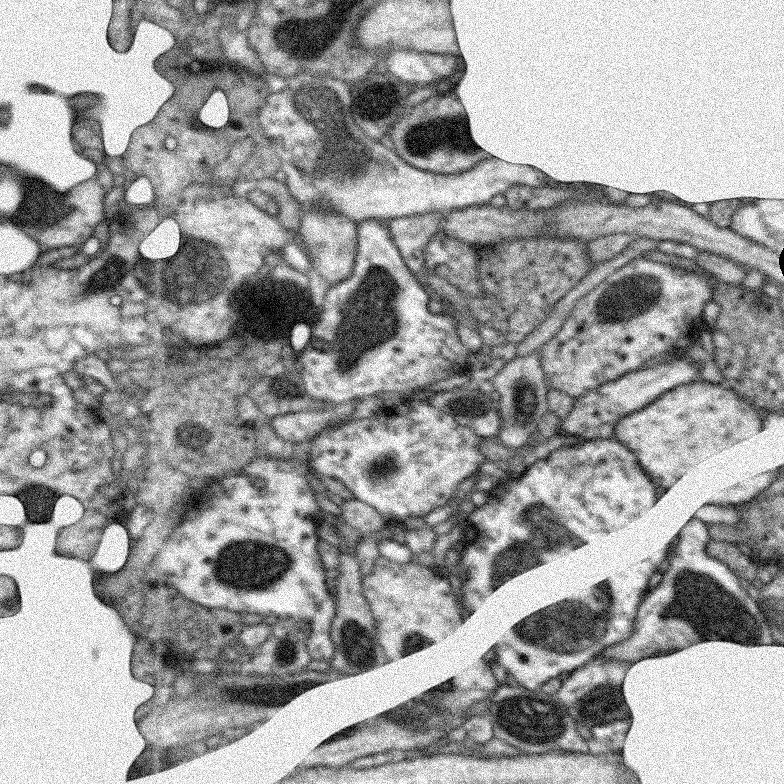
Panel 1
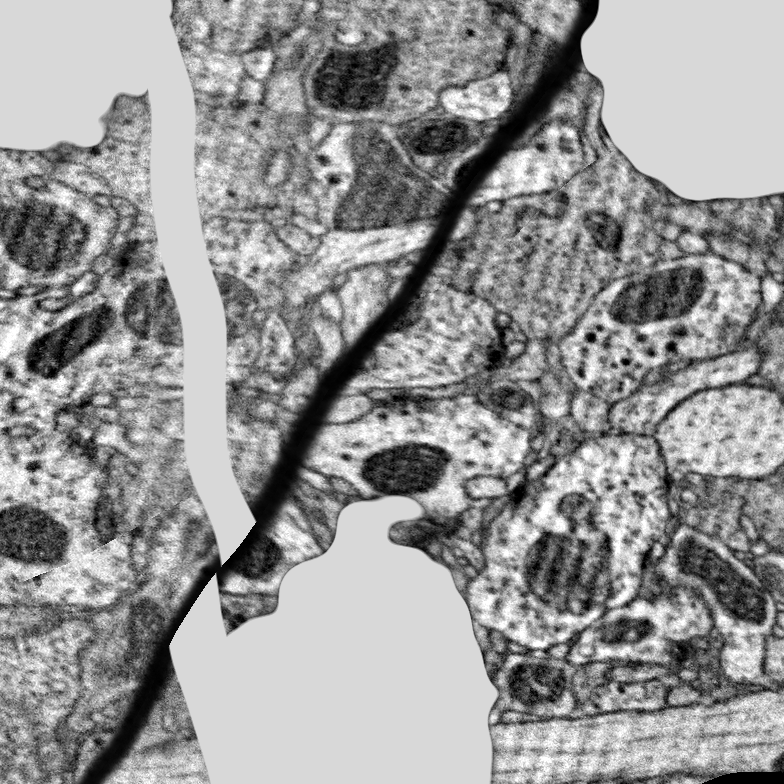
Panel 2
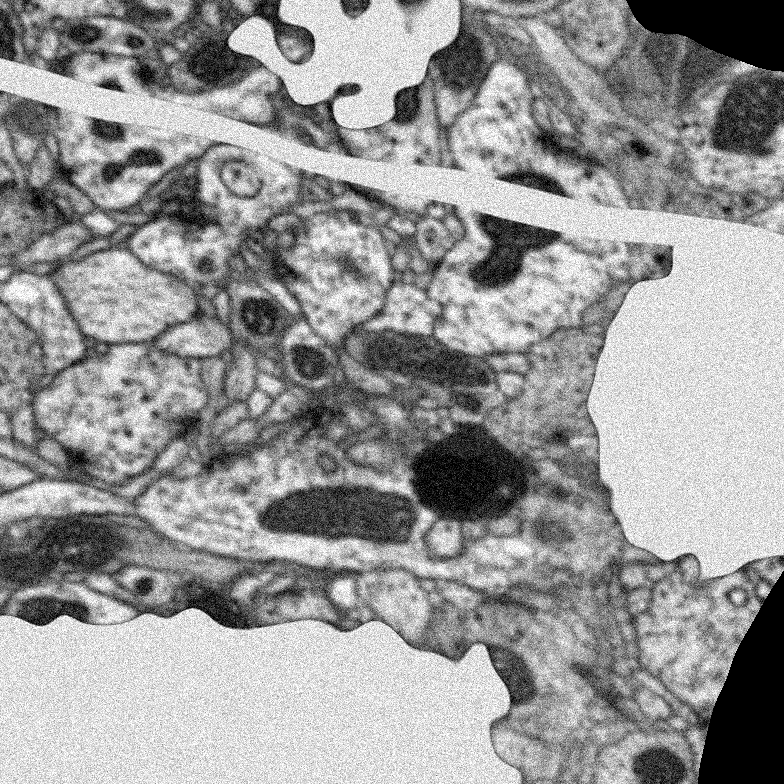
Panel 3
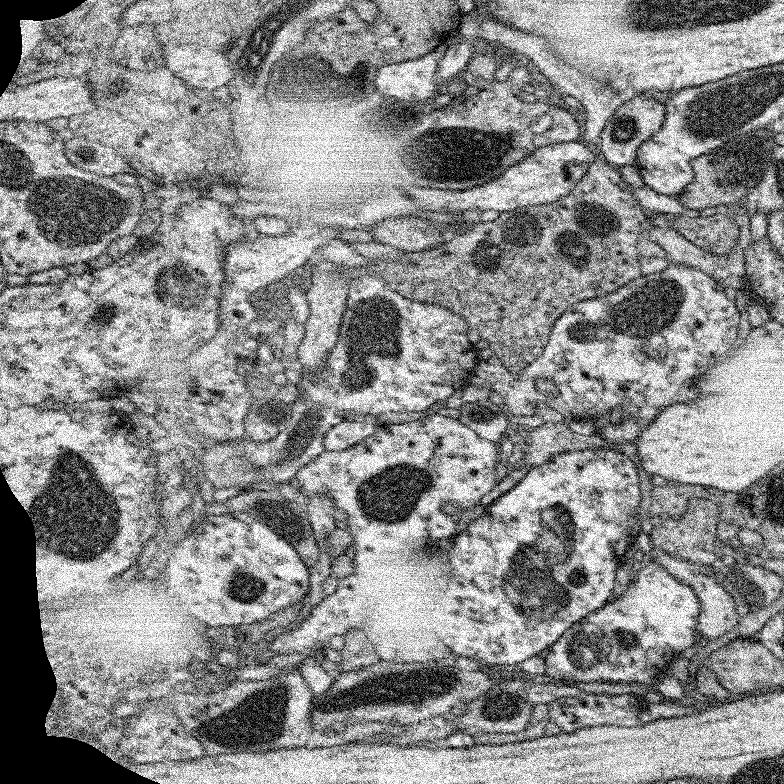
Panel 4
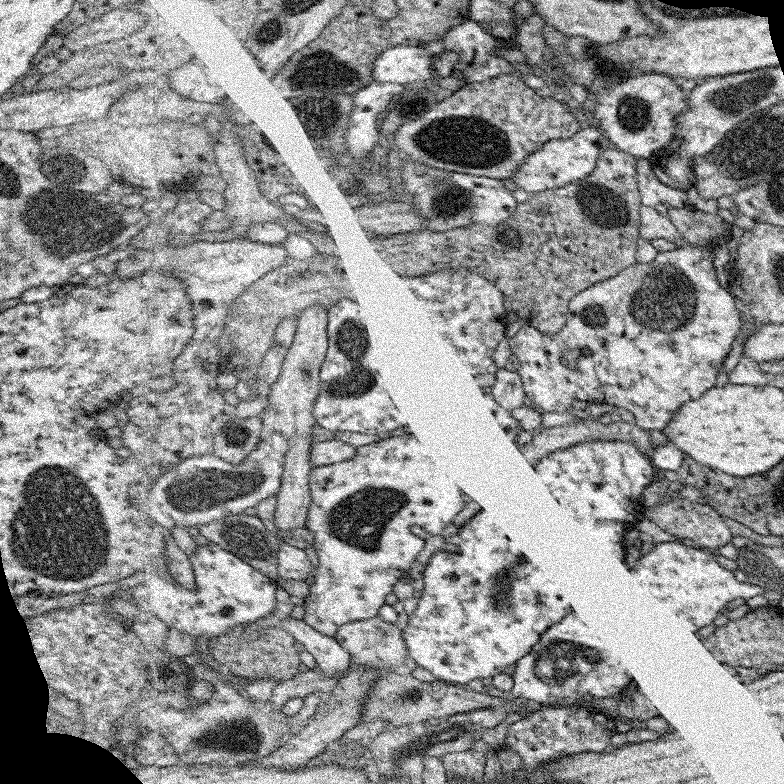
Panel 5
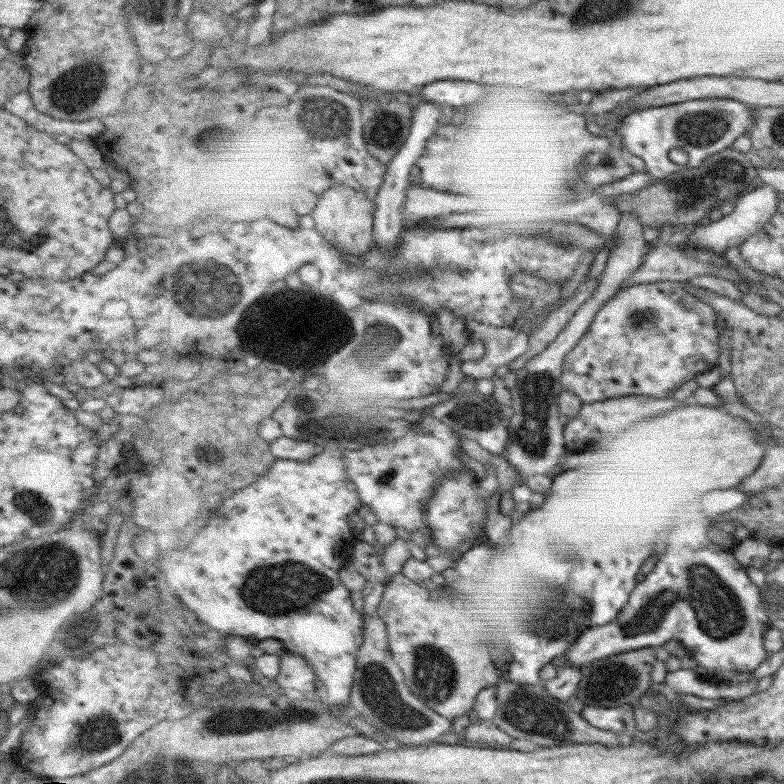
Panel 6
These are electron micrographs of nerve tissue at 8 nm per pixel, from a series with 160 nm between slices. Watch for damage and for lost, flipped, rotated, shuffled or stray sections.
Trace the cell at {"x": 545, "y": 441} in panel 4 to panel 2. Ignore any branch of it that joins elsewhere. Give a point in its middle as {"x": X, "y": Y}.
{"x": 591, "y": 414}

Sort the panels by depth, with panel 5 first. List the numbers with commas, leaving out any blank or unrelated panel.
5, 4, 2, 1, 6, 3

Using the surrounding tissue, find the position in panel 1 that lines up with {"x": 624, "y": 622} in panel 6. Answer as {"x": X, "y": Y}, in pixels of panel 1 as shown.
{"x": 634, "y": 640}

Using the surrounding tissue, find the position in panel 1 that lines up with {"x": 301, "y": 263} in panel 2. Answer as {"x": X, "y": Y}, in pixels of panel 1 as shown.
{"x": 261, "y": 226}

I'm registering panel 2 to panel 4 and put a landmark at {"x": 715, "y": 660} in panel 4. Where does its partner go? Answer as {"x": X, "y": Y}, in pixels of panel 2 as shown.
{"x": 737, "y": 645}

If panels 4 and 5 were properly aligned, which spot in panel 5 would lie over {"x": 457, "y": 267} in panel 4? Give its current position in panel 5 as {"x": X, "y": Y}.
{"x": 489, "y": 243}

